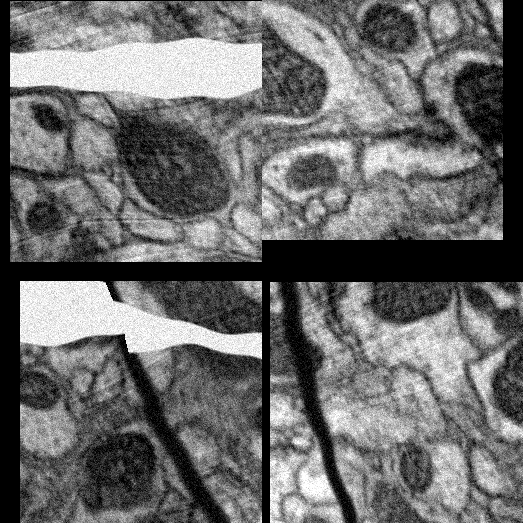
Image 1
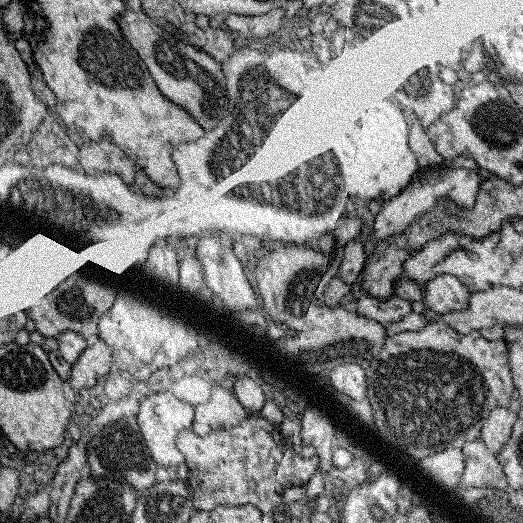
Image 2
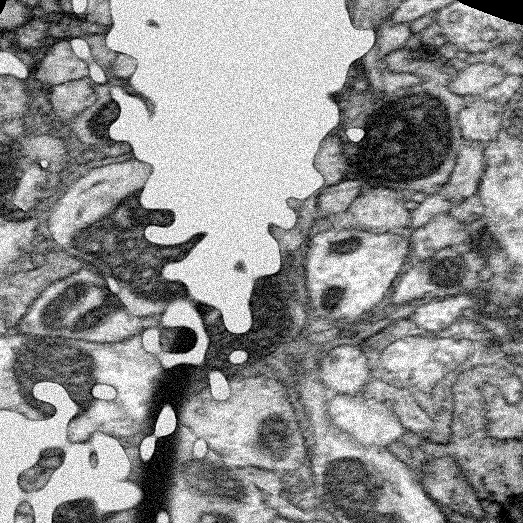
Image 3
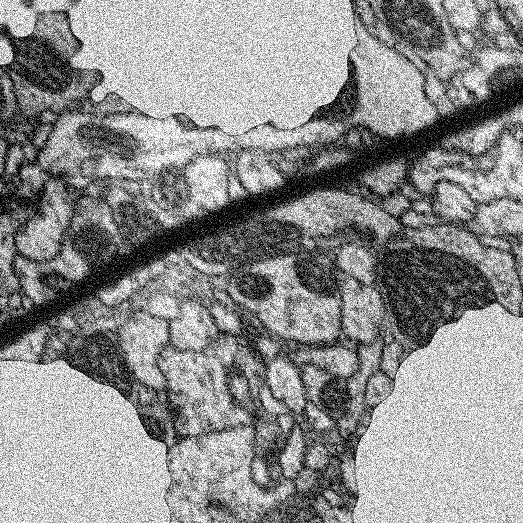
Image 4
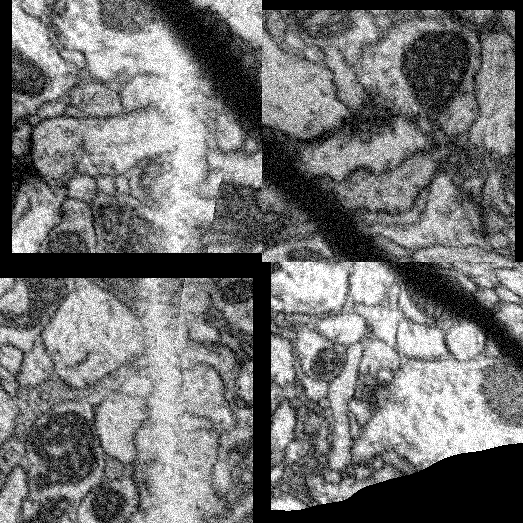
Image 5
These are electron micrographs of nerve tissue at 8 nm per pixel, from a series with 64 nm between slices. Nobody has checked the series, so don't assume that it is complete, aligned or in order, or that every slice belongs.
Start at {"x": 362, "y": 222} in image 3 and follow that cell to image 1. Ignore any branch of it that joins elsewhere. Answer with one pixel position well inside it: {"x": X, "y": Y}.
{"x": 94, "y": 145}

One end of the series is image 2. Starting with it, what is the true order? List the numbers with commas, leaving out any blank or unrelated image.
2, 4, 5, 1, 3

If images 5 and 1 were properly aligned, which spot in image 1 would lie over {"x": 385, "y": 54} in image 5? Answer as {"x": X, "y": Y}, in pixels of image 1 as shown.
{"x": 442, "y": 77}

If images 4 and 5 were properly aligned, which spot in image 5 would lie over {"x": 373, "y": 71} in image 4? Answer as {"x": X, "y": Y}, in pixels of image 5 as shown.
{"x": 277, "y": 77}

